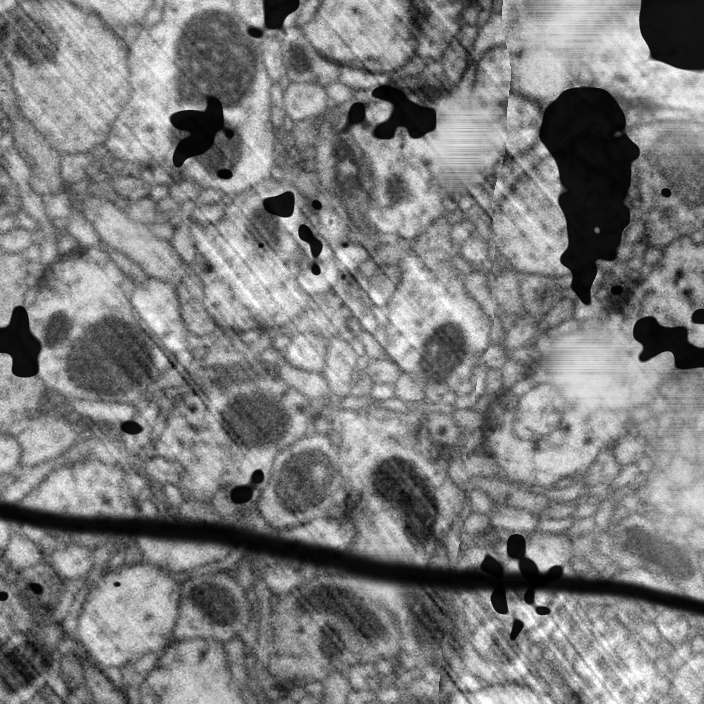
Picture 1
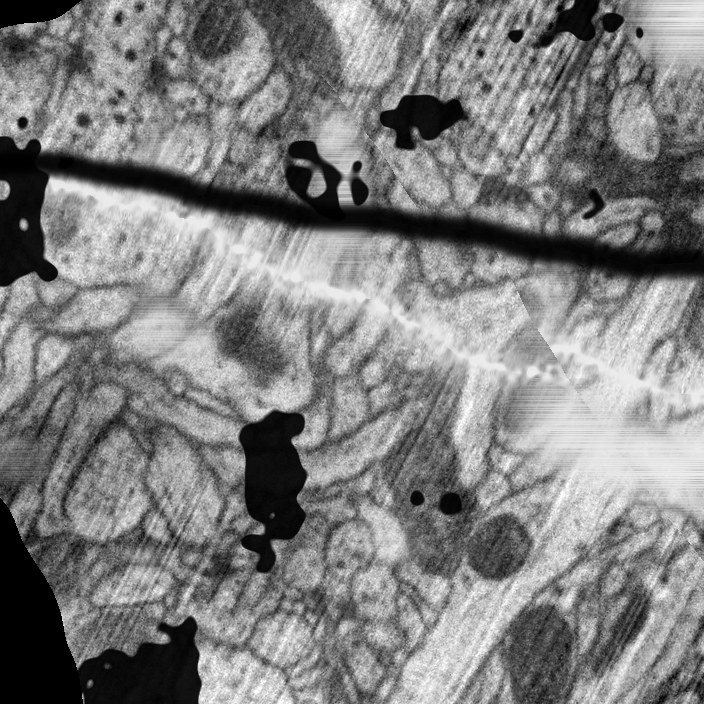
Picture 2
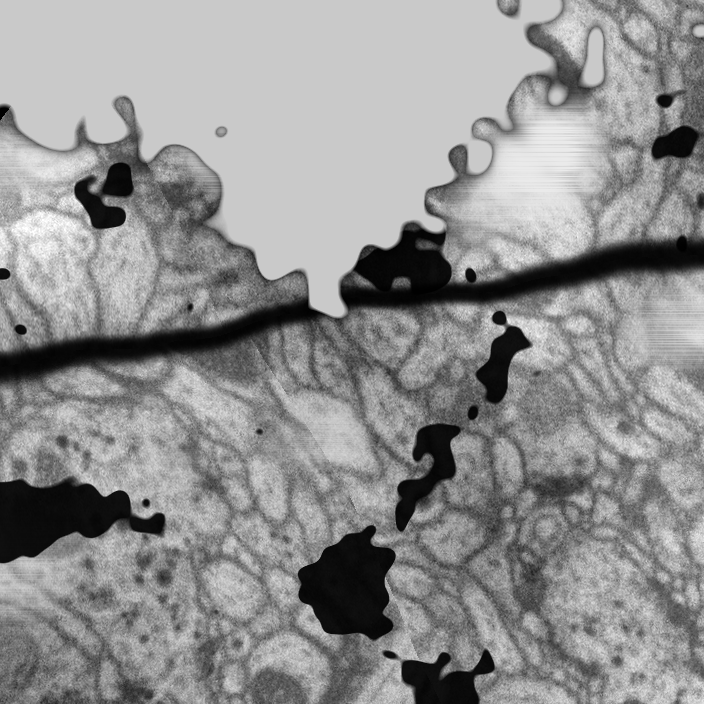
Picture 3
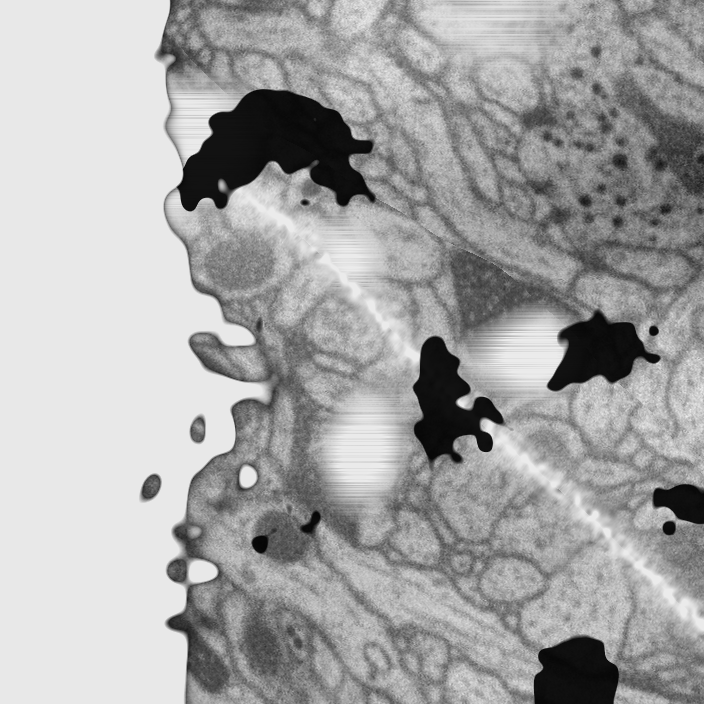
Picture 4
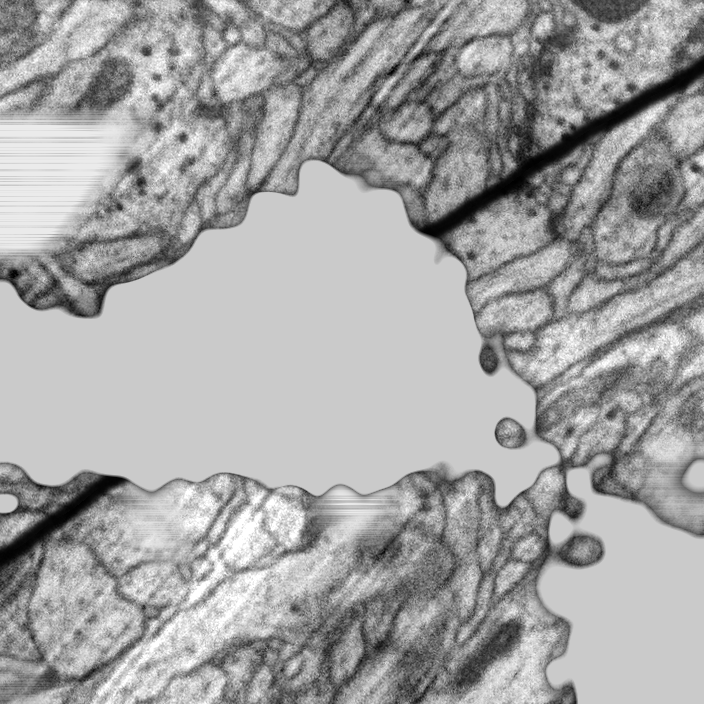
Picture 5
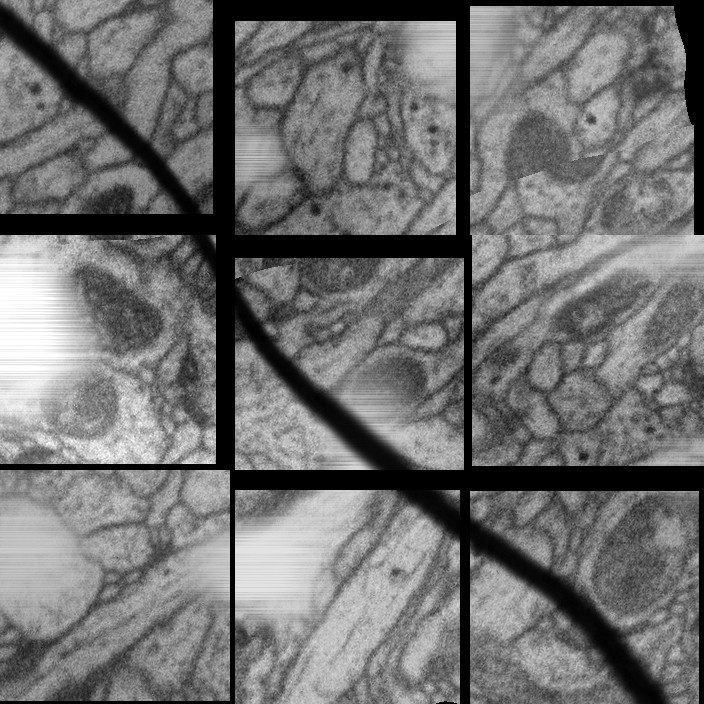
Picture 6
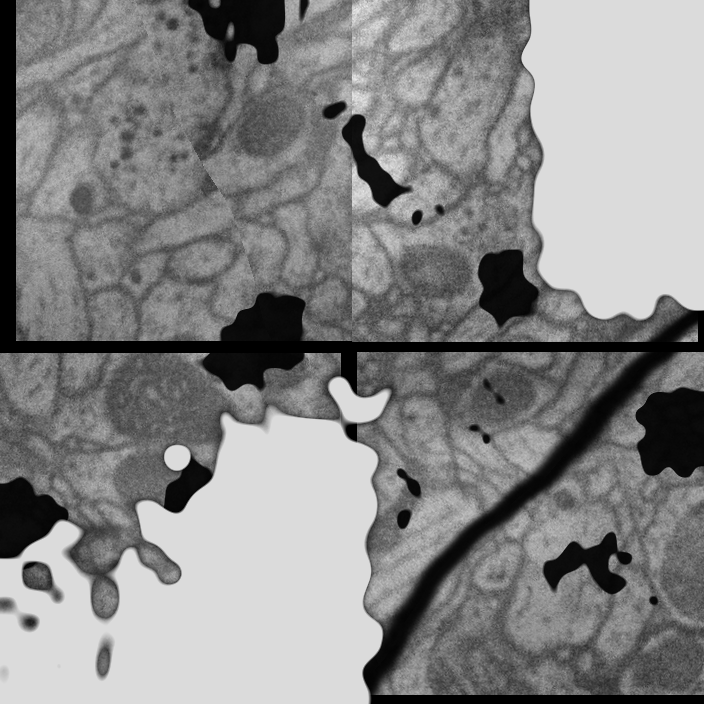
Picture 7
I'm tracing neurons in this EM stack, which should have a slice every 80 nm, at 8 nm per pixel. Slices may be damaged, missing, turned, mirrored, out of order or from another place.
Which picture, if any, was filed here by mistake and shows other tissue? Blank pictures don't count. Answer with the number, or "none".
1

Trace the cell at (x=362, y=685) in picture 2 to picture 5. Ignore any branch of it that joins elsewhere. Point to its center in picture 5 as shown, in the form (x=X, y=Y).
(x=241, y=663)

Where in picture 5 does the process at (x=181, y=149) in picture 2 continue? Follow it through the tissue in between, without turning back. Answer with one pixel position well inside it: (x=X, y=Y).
(x=241, y=71)

